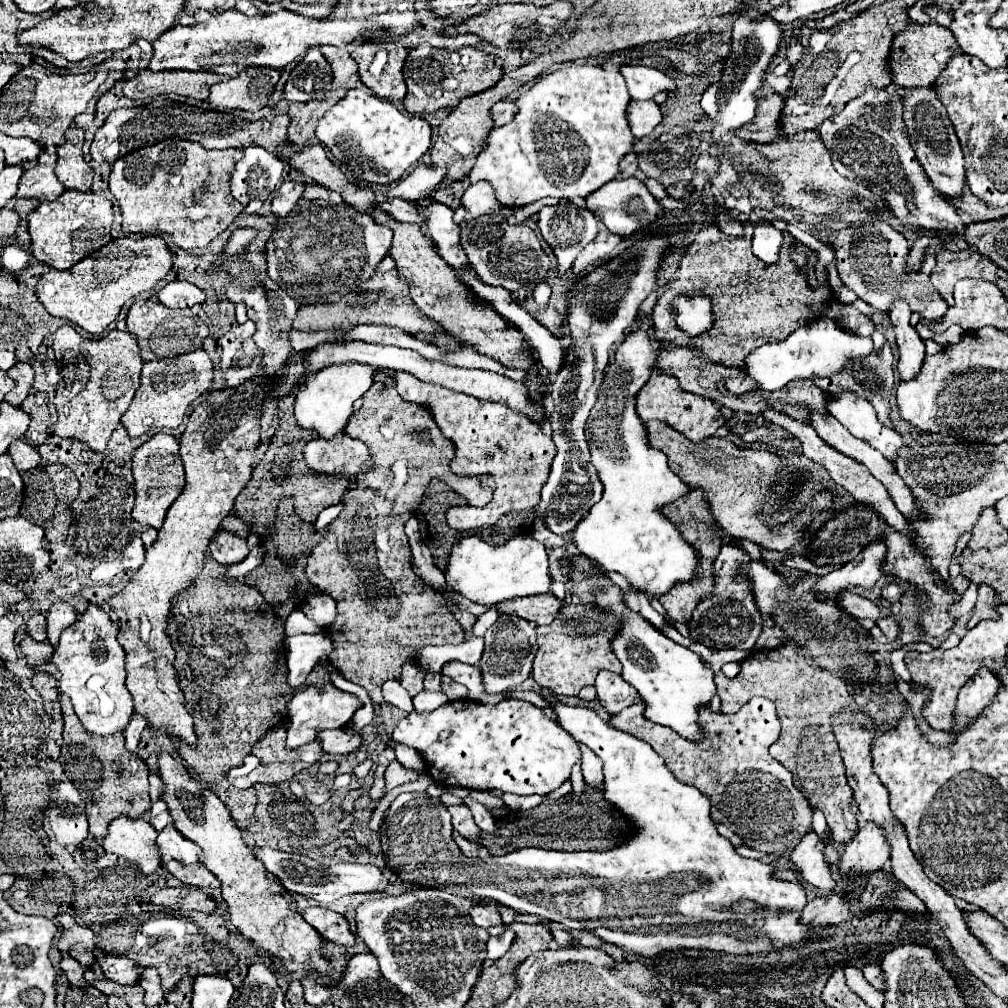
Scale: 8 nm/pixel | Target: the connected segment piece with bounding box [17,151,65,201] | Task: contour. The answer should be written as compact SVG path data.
M43 151L39 155L39 165L35 169L29 169L21 175L17 197L35 197L35 199L57 199L65 187L63 183L53 175L57 155Z

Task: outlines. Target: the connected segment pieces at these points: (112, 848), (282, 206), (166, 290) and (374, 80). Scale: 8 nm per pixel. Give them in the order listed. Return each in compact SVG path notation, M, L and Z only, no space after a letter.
M117 817L109 823L109 835L101 841L107 853L135 861L145 875L153 875L159 867L157 831L145 819Z
M283 181L283 185L275 191L275 197L273 197L273 207L271 211L277 215L277 217L285 217L295 205L297 201L301 199L305 191L305 183L297 183L297 181Z
M171 281L163 289L157 291L157 297L169 309L193 307L195 303L205 301L205 293L189 281Z
M359 45L351 57L359 63L359 77L361 81L381 99L387 99L387 101L401 101L407 93L405 89L405 81L403 81L403 63L405 63L405 57L407 57L407 49L401 47L401 45Z

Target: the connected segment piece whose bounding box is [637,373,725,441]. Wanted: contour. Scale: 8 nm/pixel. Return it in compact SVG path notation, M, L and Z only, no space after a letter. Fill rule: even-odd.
M653 373L649 377L649 383L645 383L645 387L637 395L637 411L643 421L659 419L659 421L671 425L673 429L677 429L679 433L683 433L691 441L703 441L703 439L715 435L715 431L725 425L725 417L723 417L721 409L717 407L717 403L713 403L711 399L693 395L689 391L683 391L679 387L677 379L673 375L665 375L665 373Z

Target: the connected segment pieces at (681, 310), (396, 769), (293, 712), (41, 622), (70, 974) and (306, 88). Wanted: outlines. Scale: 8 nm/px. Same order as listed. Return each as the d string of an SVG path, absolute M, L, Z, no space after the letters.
M679 295L675 299L677 307L677 325L687 331L689 335L699 335L711 327L711 301L707 297L695 295L695 297L685 297Z
M397 759L389 763L387 771L385 771L385 793L389 793L391 789L409 783L409 781L417 781L419 777L429 777L429 771L417 771L417 769L407 769L405 765L401 765Z
M325 685L325 687L307 687L299 691L291 701L289 701L289 717L291 717L291 727L287 729L287 749L297 749L305 743L315 741L315 735L323 729L337 729L343 727L351 721L353 713L361 707L363 703L345 691L339 691L335 685Z
M41 613L31 615L31 619L27 621L27 633L37 639L37 641L45 641L47 637L47 619Z
M63 955L63 959L61 959L61 969L63 969L63 973L67 975L67 979L69 979L69 983L71 983L73 987L85 987L85 985L87 985L85 979L83 979L85 967L81 967L73 957Z
M311 47L311 51L289 75L289 81L285 85L285 99L287 101L325 99L325 93L331 89L331 83L333 71L329 61L319 51L319 47Z

